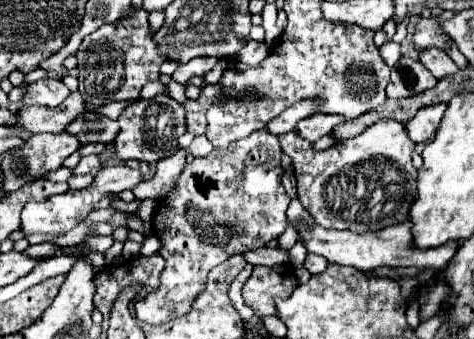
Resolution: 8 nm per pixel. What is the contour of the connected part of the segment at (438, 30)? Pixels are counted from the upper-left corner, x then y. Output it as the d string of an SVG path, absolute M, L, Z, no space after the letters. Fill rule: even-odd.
M422 17L420 23L416 25L412 41L414 41L416 51L424 51L430 47L438 47L440 51L446 51L446 43L452 41L452 37L442 29L440 21Z

